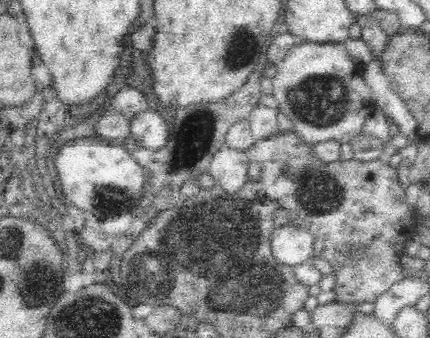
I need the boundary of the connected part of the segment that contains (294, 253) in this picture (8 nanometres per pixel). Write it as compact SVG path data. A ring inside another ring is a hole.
M284 224L271 234L271 250L279 263L289 266L312 262L315 237L307 229Z

